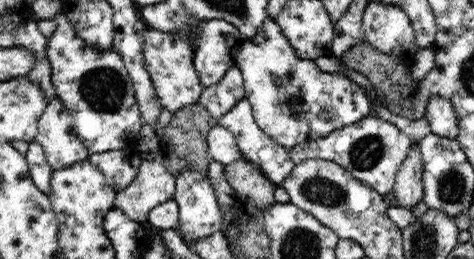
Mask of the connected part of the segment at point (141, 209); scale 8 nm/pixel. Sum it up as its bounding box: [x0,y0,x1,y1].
[115,151,175,223]

